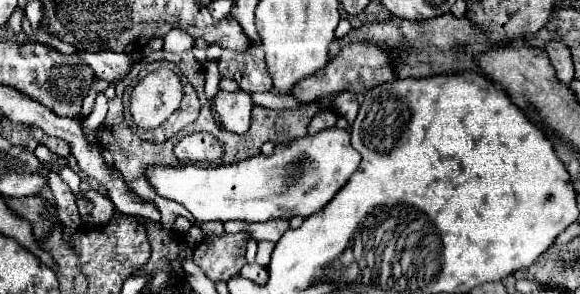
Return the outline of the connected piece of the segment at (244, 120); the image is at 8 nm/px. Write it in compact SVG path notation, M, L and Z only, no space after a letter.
M218 91L214 99L216 111L222 119L222 127L230 133L246 133L250 129L250 111L252 111L252 99L244 91L226 93Z

